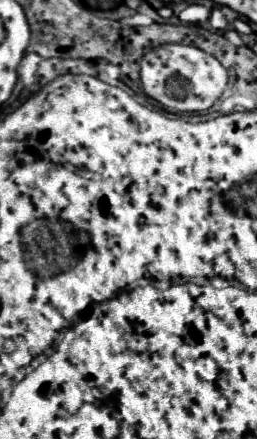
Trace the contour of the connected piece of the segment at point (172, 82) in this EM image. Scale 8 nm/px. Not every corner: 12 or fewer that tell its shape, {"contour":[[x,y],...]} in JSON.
{"contour":[[196,46],[142,58],[144,92],[174,112],[204,112],[228,74]]}

